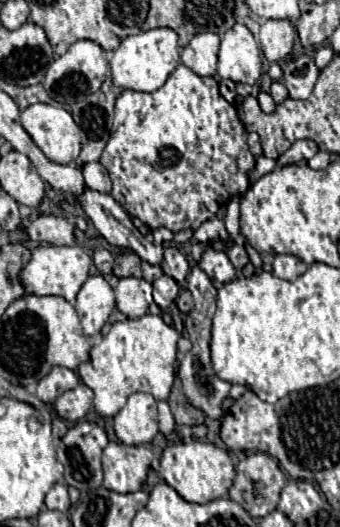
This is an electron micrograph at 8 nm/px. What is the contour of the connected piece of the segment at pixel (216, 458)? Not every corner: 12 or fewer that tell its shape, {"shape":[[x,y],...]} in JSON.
{"shape":[[168,444],[160,478],[184,500],[224,498],[236,478],[228,450]]}

